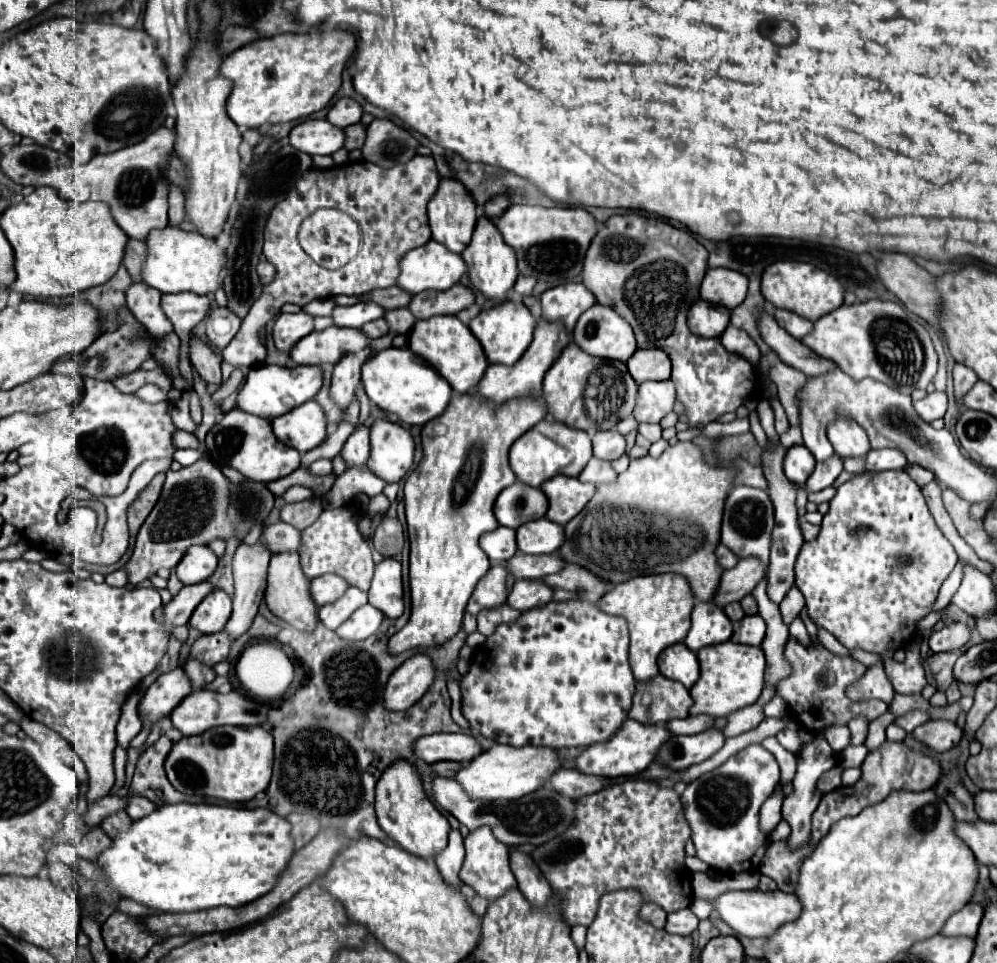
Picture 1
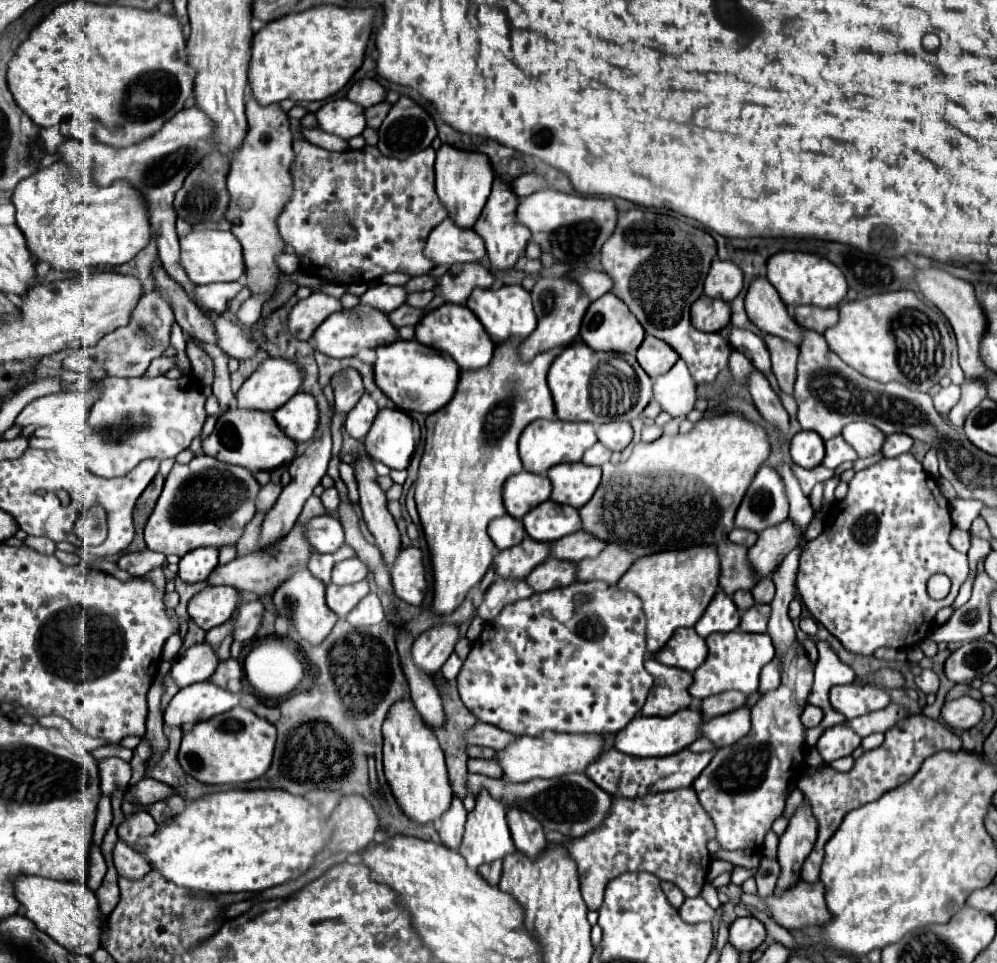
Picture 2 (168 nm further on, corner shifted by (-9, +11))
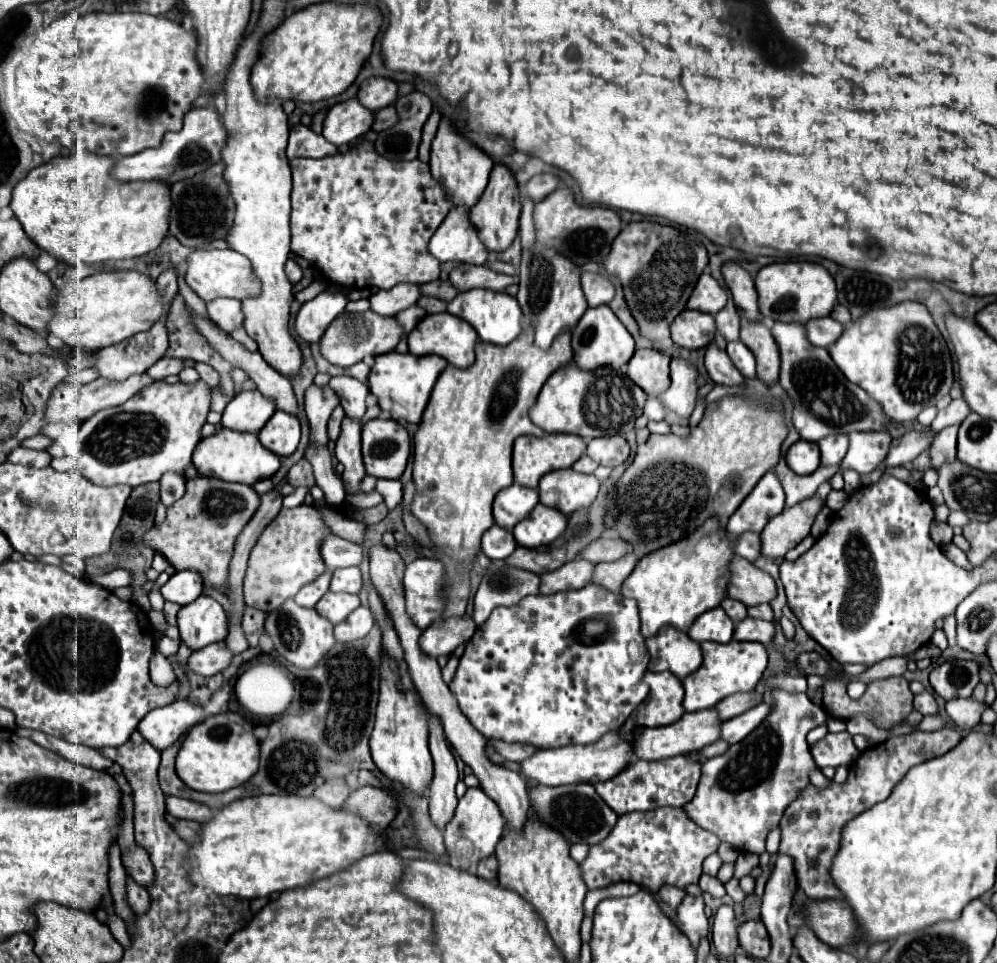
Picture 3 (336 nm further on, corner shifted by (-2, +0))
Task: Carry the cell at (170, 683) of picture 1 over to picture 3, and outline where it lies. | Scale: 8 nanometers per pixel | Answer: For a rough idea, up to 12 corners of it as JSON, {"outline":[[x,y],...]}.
{"outline":[[224,641],[194,651],[188,669],[212,677],[230,665]]}

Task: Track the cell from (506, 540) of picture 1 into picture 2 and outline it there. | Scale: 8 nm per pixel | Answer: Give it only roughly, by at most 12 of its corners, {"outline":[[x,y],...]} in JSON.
{"outline":[[509,514],[491,522],[495,546],[511,548],[525,536],[521,520]]}

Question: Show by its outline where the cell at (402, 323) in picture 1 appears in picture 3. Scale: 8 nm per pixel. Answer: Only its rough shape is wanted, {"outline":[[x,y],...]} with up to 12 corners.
{"outline":[[420,297],[416,305],[426,313],[446,311],[440,299]]}

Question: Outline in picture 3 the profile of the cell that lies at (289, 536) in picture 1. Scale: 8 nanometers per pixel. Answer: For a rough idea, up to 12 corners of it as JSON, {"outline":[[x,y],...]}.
{"outline":[[338,535],[322,539],[324,565],[360,565],[362,547]]}

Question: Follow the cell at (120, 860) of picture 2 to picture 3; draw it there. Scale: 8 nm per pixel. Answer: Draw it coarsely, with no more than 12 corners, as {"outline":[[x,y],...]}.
{"outline":[[126,877],[126,901],[136,913],[148,909],[148,891]]}

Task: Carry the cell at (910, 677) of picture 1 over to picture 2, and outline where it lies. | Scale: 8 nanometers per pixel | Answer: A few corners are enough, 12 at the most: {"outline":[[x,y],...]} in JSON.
{"outline":[[923,670],[915,684],[925,694],[937,694],[939,678],[933,670]]}

